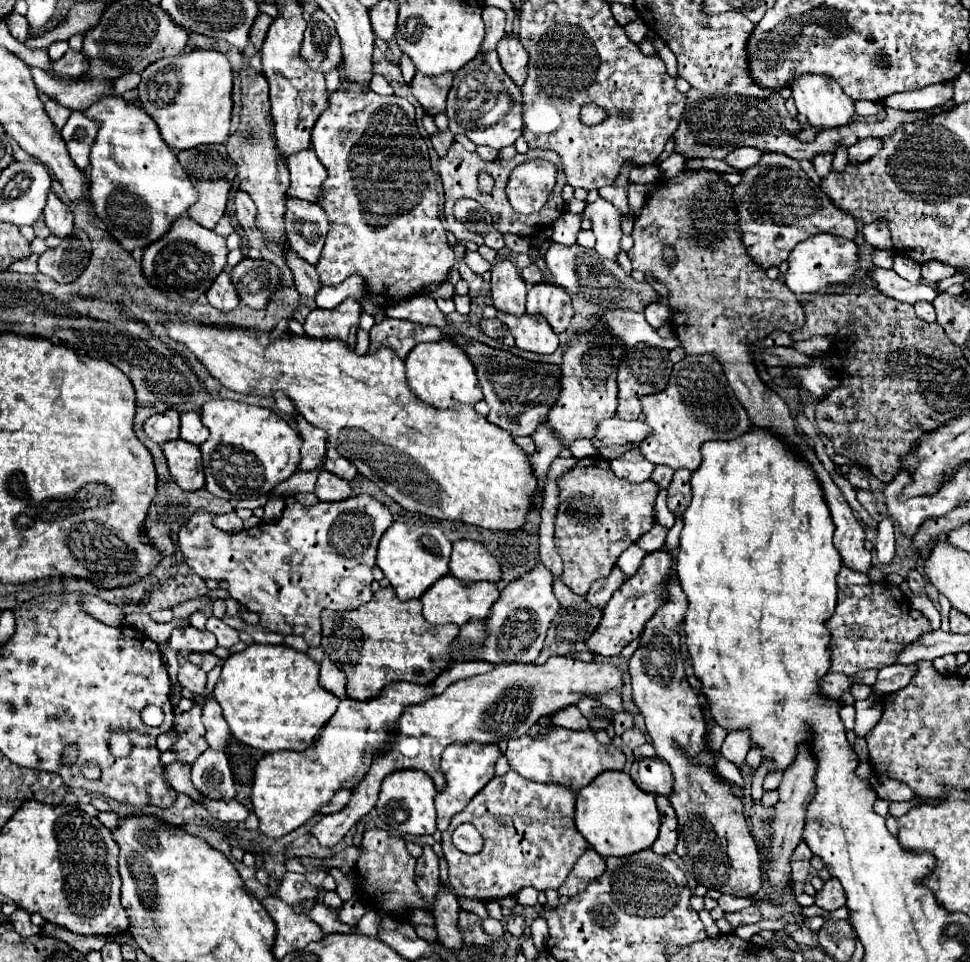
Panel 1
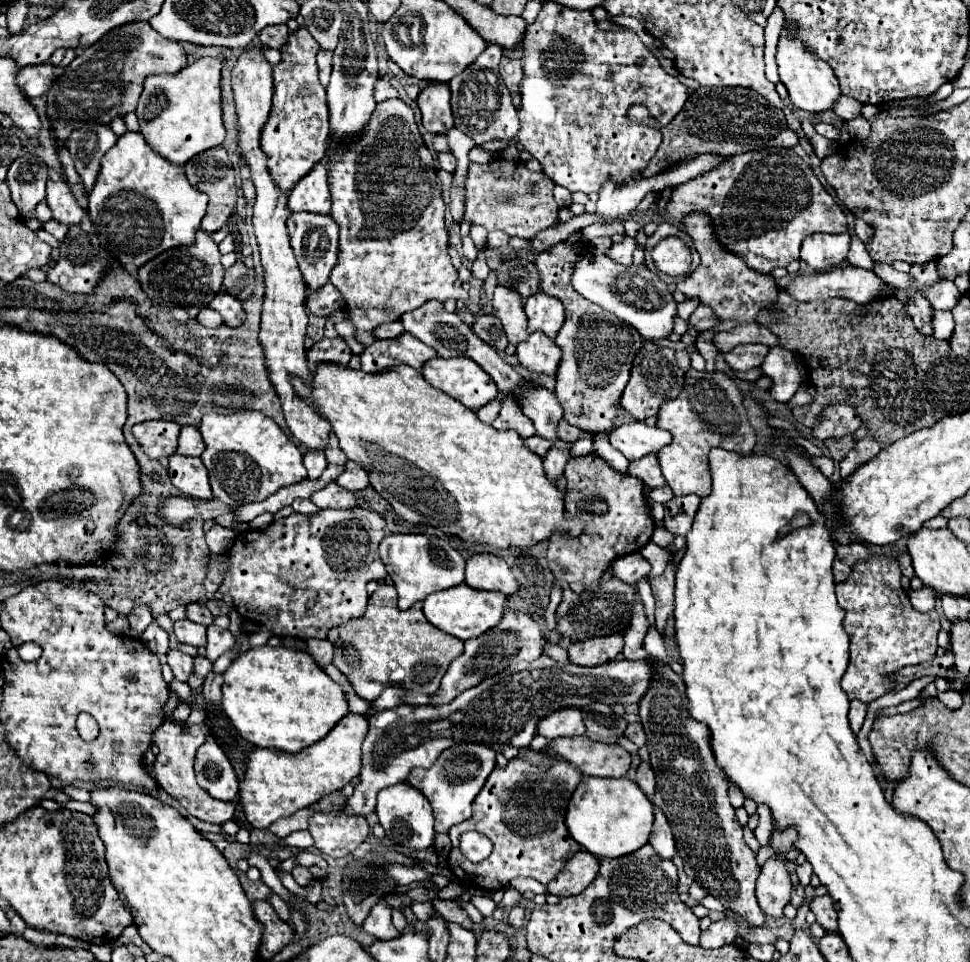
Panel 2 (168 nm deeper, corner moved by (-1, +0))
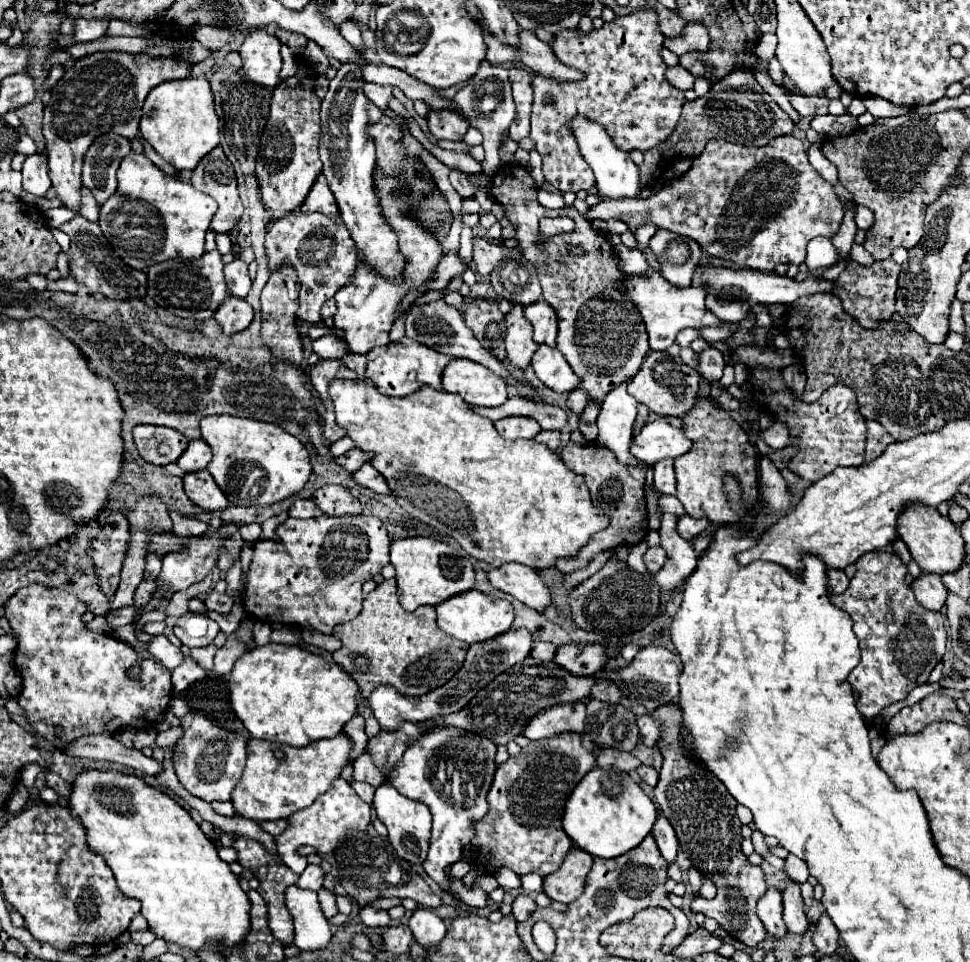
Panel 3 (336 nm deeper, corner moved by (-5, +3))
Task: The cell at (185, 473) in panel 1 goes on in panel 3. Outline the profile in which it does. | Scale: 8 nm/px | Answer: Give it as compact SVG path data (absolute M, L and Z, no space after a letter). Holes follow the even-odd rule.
M207 470L191 472L183 476L185 492L193 504L197 504L205 512L217 512L225 510L229 506L229 500L225 494L221 494L219 486L213 482L211 474Z

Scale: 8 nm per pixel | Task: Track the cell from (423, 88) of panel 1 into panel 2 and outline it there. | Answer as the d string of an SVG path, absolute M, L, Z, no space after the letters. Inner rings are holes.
M427 83L417 97L417 105L423 115L423 127L429 133L447 133L453 127L453 115L449 105L449 85Z

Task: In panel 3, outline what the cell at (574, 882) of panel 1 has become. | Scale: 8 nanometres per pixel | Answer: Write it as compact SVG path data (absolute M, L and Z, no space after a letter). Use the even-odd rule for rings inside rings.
M573 846L567 852L567 858L563 860L561 868L543 878L543 892L555 902L563 904L573 902L583 892L585 876L589 874L591 866L593 866L593 856Z

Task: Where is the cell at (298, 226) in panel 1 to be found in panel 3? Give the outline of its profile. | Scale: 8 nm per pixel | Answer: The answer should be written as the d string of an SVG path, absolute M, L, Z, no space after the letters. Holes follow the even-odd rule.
M291 212L289 216L277 220L271 224L265 236L265 252L269 272L277 272L283 264L291 266L297 272L301 284L297 318L309 324L317 324L321 320L321 306L333 298L341 286L347 286L351 282L359 262L355 242L351 240L341 218L327 218L323 214Z

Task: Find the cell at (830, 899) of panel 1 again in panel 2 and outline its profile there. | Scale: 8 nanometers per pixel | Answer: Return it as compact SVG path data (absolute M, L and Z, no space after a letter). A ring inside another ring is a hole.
M829 895L813 897L809 903L809 909L817 915L817 923L825 931L837 931L837 913L833 909L833 899Z

